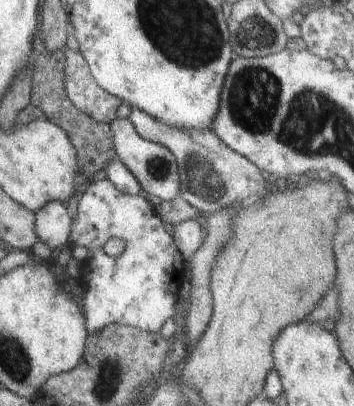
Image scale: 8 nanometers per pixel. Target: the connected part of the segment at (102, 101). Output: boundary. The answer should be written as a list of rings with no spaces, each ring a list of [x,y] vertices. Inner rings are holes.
[[[64,48],[65,91],[69,101],[78,111],[86,113],[94,121],[110,122],[122,105],[120,98],[104,91],[92,77],[90,67],[78,49]]]

